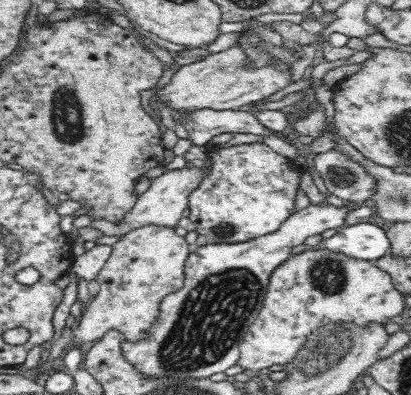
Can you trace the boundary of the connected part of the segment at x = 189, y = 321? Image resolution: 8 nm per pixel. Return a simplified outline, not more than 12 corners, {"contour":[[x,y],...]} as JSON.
{"contour":[[345,202],[275,233],[193,246],[148,338],[123,338],[144,377],[205,379],[241,359],[271,274]]}

